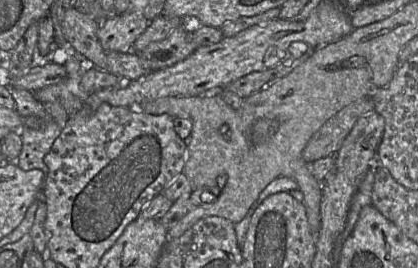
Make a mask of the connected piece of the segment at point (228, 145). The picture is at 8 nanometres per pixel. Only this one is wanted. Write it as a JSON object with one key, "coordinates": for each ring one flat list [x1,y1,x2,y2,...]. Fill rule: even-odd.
{"coordinates":[[323,47,316,49,289,74,243,98,237,109,225,103,220,91,196,96,161,97,143,102,137,107,148,114,169,114,191,121,192,130,186,141,183,172,191,183,192,191,203,189,216,195,214,200,196,206,171,227,168,239,180,237,197,221,208,216,219,216,233,224,239,223,263,189,278,177,289,177,298,184,312,234,318,234,321,225,322,182,313,176,310,163,303,159,302,152,328,119,351,103,371,95,374,89,372,73,367,66,332,71,330,63,322,64,321,61,329,54,331,52,323,52],[261,118,276,119,279,127,264,143,253,145,250,130,253,123]]}

